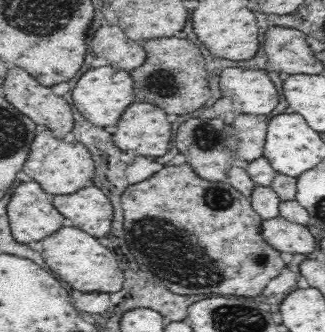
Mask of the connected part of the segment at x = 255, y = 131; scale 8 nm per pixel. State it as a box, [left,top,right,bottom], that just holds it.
[234,114,268,161]

